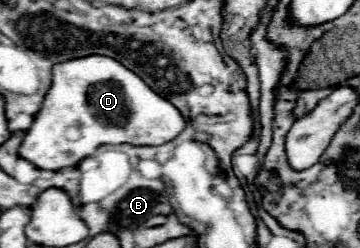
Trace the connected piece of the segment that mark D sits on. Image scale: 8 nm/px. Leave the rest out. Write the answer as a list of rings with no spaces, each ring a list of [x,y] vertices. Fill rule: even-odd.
[[[85,56],[53,66],[53,82],[33,126],[19,148],[21,158],[41,170],[77,166],[105,144],[155,146],[173,140],[185,128],[181,112],[155,94],[137,74],[109,56]]]

